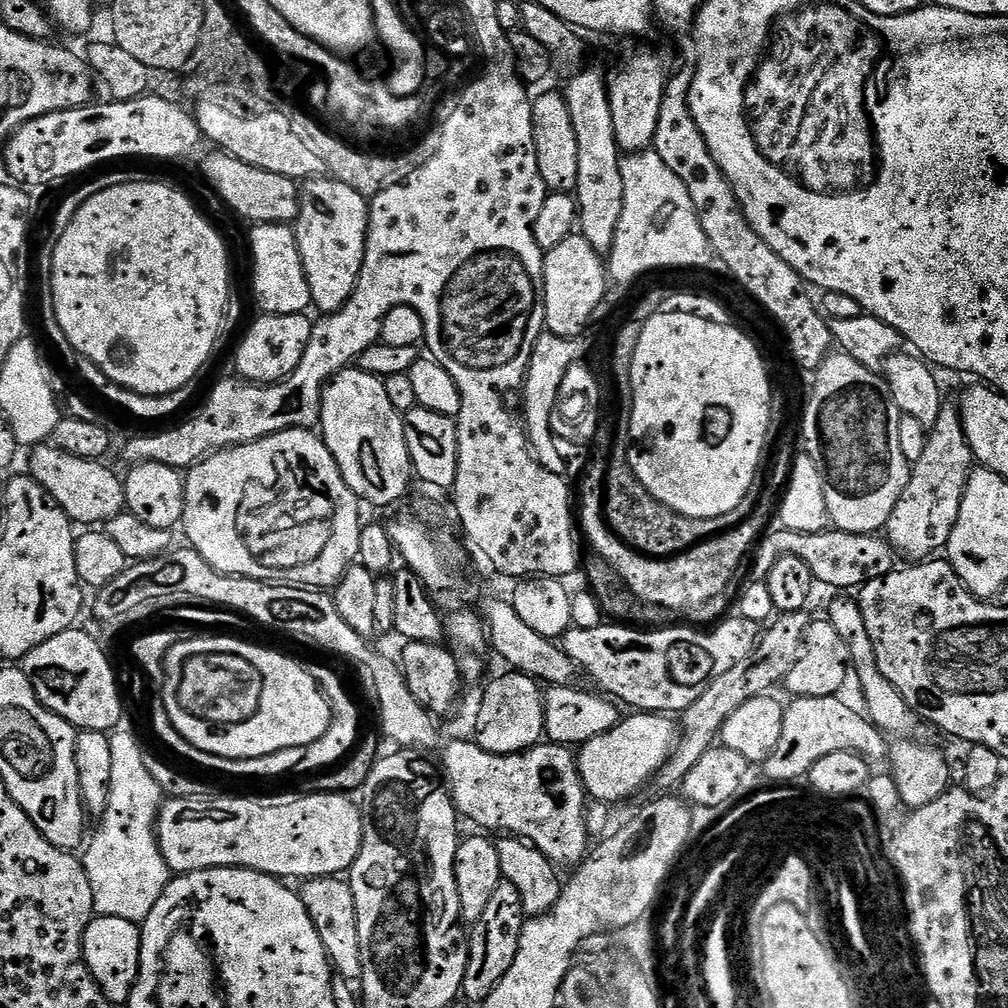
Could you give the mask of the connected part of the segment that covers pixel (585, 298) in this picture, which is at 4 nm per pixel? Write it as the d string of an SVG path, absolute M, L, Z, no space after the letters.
M573 234L547 249L544 254L544 326L556 336L581 335L580 331L593 323L593 316L610 285L606 260L586 242L586 238Z

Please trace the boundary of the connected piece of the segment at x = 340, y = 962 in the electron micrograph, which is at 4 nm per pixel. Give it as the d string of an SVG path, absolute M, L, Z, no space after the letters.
M316 876L299 885L298 895L310 918L316 923L318 938L322 938L328 963L349 982L359 981L362 974L362 946L358 946L358 910L354 910L354 890L351 883L340 876Z

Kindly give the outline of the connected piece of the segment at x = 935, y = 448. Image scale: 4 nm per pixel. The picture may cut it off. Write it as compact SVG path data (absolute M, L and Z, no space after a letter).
M941 407L938 422L928 429L928 441L922 458L911 465L912 473L908 479L894 514L890 514L886 539L893 553L909 556L912 562L923 562L935 557L936 552L945 547L954 530L958 518L960 499L966 490L968 474L974 467L974 457L966 442L966 434L960 425L960 414L955 407Z

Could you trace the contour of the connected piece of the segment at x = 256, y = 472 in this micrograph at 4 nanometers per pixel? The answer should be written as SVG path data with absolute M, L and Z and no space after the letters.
M288 428L249 444L222 448L187 469L182 529L191 548L222 574L332 590L357 563L360 508L362 501L346 486L323 439L306 428Z

